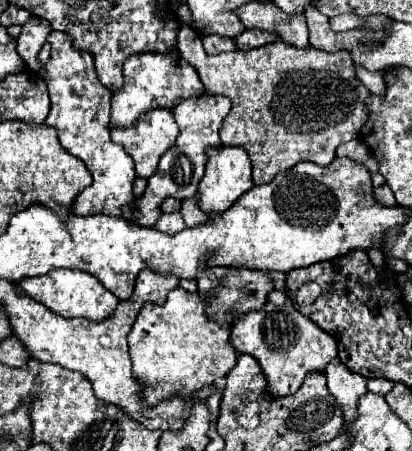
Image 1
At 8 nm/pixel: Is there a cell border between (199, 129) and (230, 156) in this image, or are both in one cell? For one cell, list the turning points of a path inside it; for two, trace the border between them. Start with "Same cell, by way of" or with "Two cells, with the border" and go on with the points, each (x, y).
Two cells, with the border (198, 192), (199, 183), (201, 182), (203, 175), (205, 174), (205, 167), (208, 161), (206, 150), (209, 147), (222, 146)

